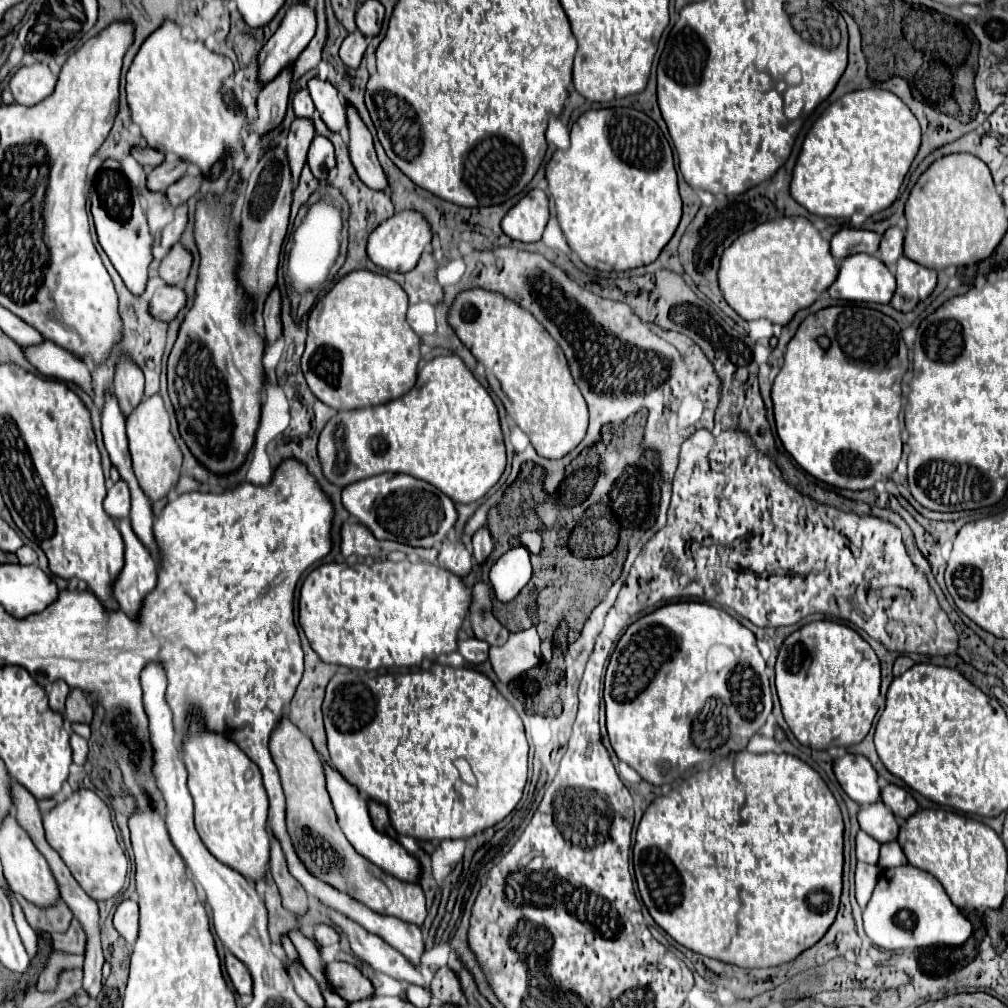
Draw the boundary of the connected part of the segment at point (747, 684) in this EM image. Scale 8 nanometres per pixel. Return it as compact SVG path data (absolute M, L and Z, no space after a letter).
M704 602L666 604L666 606L658 608L656 612L646 614L640 620L636 620L624 632L616 650L610 656L610 662L606 668L606 678L604 678L604 702L606 702L606 728L608 728L610 744L616 752L616 756L622 762L626 762L628 766L632 766L646 782L650 782L654 786L674 782L682 772L686 772L688 768L692 768L700 762L722 760L730 752L744 750L746 744L750 742L750 738L766 724L766 720L772 712L772 694L770 694L770 682L766 676L766 662L764 662L764 658L756 646L756 636L746 626L742 626L734 616L730 616L728 612L714 608L710 604L704 604Z

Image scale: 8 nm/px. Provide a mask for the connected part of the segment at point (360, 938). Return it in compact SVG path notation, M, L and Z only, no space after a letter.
M324 908L324 910L330 914L334 924L338 924L346 932L346 936L350 940L350 946L352 946L352 952L362 962L366 962L372 970L382 972L386 976L392 976L396 980L408 982L408 984L426 986L420 970L410 960L406 960L396 948L386 944L380 936L374 936L374 934L366 932L360 924L354 924L352 920L346 920L346 916L342 916L342 914L338 914L330 908Z

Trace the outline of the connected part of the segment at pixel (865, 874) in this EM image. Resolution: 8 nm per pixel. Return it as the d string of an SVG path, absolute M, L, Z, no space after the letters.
M858 862L858 866L856 866L856 900L858 900L860 908L866 908L868 900L872 896L872 890L880 878L880 872L882 870L878 866Z

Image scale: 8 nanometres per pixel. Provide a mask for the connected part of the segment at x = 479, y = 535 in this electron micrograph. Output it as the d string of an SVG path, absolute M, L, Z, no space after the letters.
M482 526L474 536L472 536L472 546L474 546L474 558L478 564L482 564L490 552L492 552L492 536L488 526Z

